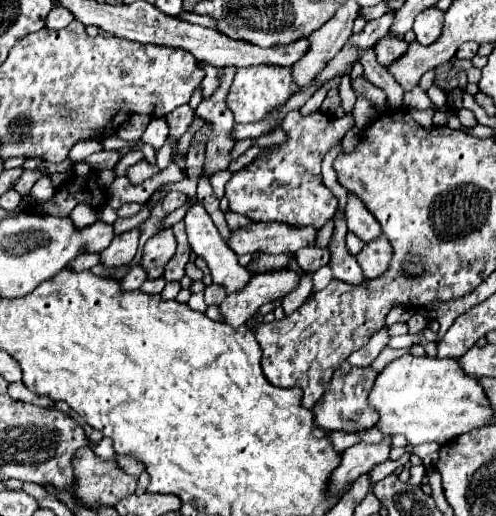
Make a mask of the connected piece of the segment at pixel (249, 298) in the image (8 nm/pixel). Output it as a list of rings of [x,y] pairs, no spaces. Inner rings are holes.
[[[288,269],[252,275],[252,279],[246,283],[246,289],[226,295],[226,299],[218,305],[222,319],[236,329],[246,323],[260,305],[294,291],[298,287],[298,281],[300,277],[296,277],[296,273]]]

